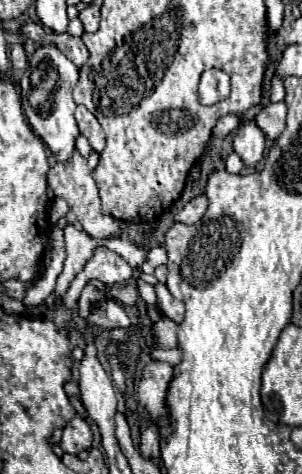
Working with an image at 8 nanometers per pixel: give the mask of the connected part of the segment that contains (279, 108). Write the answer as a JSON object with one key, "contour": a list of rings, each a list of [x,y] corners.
{"contour":[[[284,102],[268,104],[262,108],[262,112],[254,120],[262,128],[266,138],[276,140],[282,134],[282,130],[286,128],[286,104]]]}

